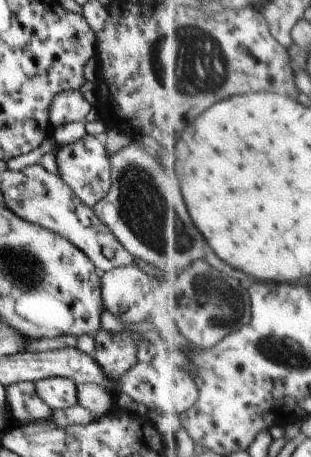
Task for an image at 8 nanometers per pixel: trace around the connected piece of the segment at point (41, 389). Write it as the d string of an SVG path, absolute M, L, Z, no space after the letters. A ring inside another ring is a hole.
M49 377L34 382L36 393L53 409L77 405L76 383L65 377Z

